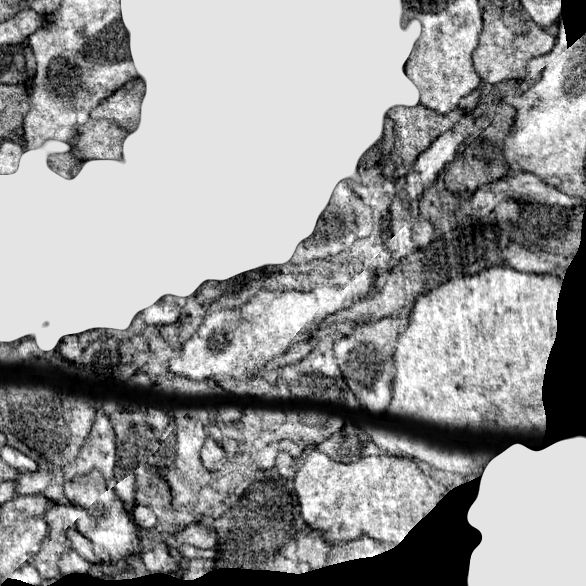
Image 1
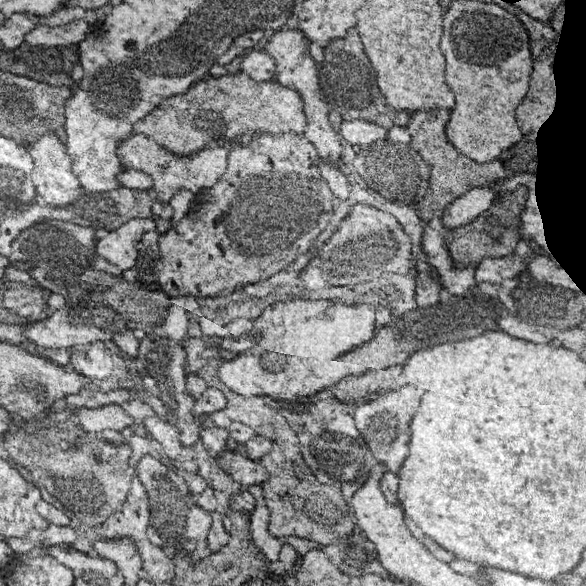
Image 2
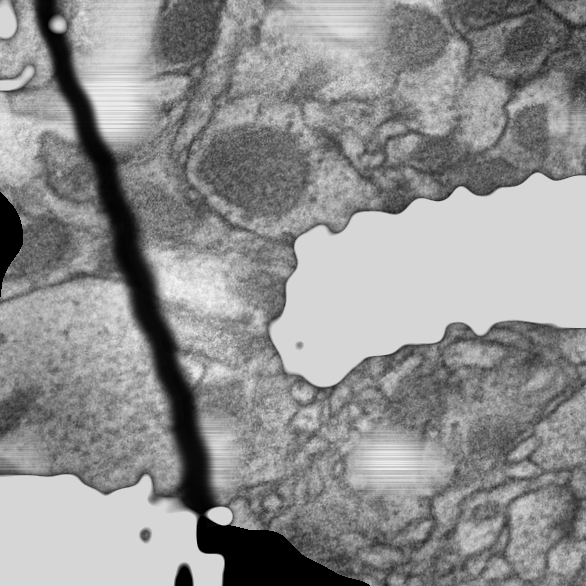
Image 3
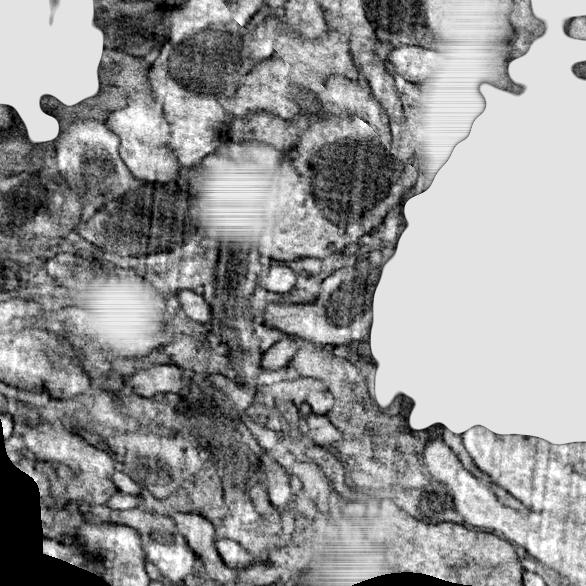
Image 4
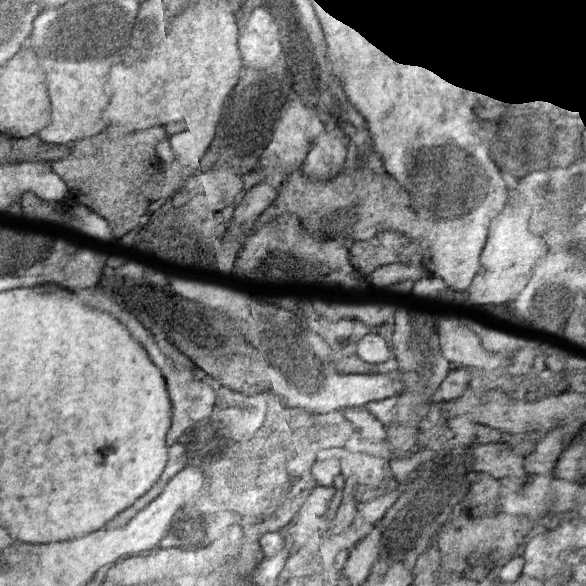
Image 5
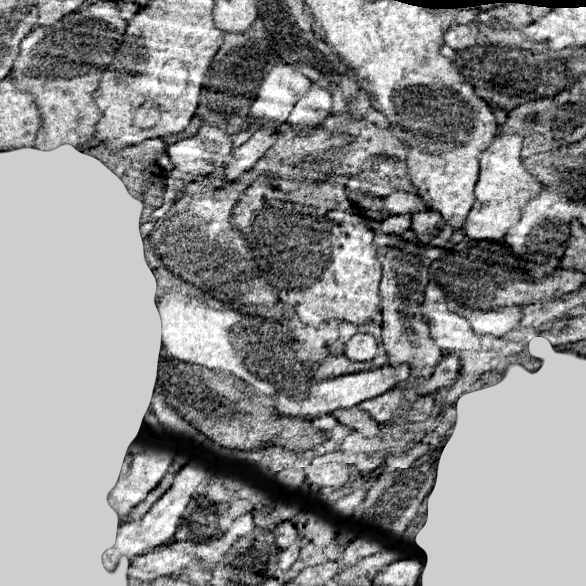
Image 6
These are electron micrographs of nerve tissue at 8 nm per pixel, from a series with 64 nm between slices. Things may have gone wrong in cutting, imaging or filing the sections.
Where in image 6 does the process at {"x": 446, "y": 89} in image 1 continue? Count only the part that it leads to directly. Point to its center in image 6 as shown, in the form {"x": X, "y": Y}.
{"x": 59, "y": 64}

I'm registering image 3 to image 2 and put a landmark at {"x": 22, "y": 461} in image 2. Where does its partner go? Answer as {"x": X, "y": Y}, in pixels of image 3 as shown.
{"x": 554, "y": 393}

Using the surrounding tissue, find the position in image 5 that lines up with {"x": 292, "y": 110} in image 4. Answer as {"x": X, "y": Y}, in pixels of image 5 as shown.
{"x": 359, "y": 230}

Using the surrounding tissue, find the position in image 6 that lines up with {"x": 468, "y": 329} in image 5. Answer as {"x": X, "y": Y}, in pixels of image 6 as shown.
{"x": 458, "y": 316}

